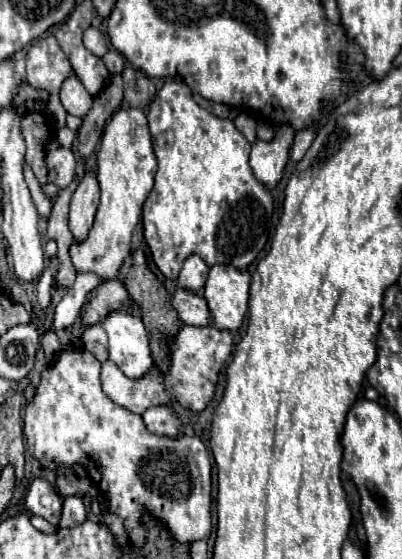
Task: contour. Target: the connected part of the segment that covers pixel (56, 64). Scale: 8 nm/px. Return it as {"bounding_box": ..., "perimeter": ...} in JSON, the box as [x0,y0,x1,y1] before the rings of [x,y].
{"bounding_box":[26,35,72,130],"perimeter":[[[46,35],[36,39],[26,55],[26,81],[34,89],[43,89],[49,92],[50,120],[59,130],[66,124],[66,111],[60,104],[59,92],[62,81],[70,75],[72,67],[66,53],[60,49],[54,35]]]}

